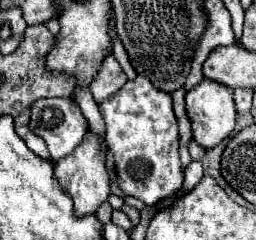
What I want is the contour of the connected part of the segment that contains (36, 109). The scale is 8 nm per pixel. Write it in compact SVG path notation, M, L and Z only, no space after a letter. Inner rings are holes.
M38 99L32 105L30 129L46 141L50 157L58 161L80 145L86 133L86 119L74 99Z

